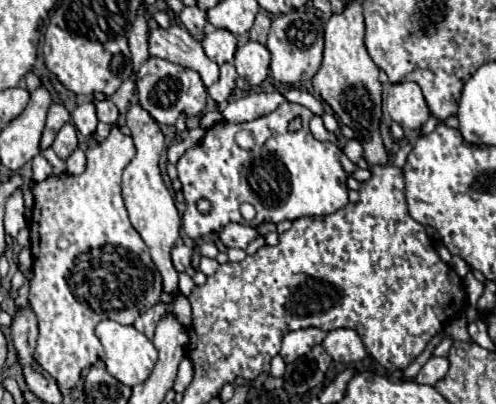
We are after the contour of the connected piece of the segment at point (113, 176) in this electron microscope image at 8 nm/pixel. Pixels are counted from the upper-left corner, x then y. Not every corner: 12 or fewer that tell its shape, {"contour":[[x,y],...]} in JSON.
{"contour":[[112,127],[84,173],[32,187],[34,359],[74,387],[94,331],[160,303],[128,221],[136,149]]}

